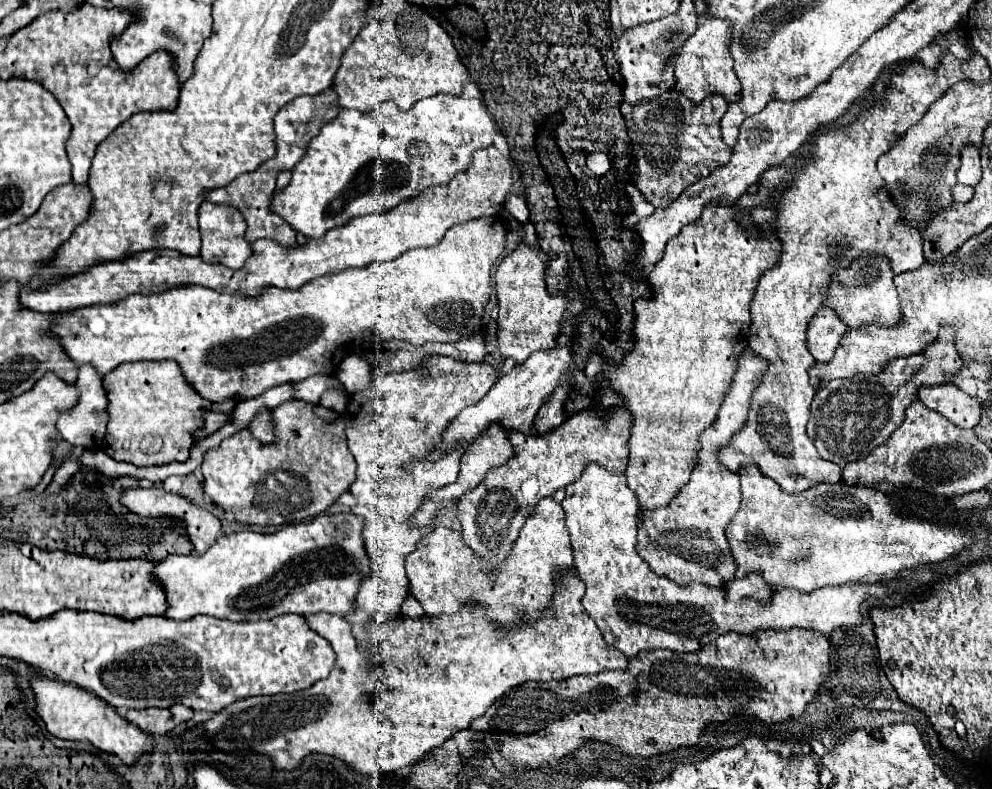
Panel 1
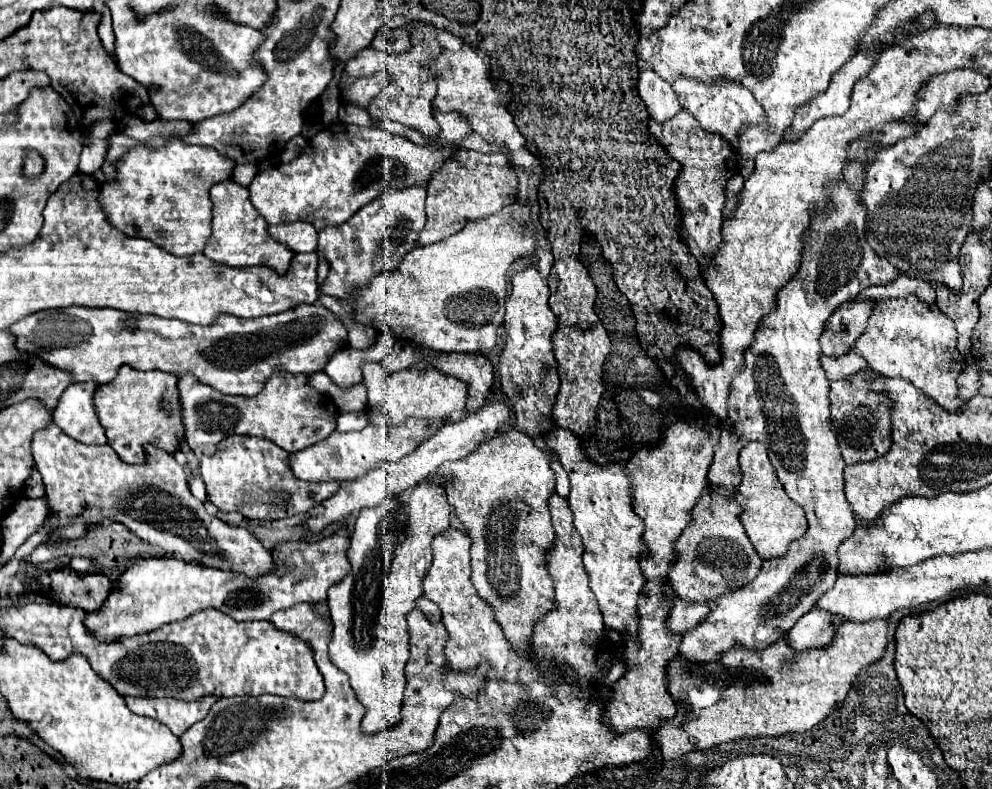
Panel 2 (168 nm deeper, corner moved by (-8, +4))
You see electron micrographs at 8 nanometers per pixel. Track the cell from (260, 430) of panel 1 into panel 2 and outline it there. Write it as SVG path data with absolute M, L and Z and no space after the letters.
M275 371L259 395L243 397L243 395L223 395L199 383L193 375L181 375L179 395L183 405L183 425L187 445L197 455L213 455L217 443L227 435L235 433L255 435L273 441L275 445L293 453L315 445L317 441L325 439L331 431L335 431L339 411L331 397L321 395L315 389L307 387L305 377L307 375L289 375Z

